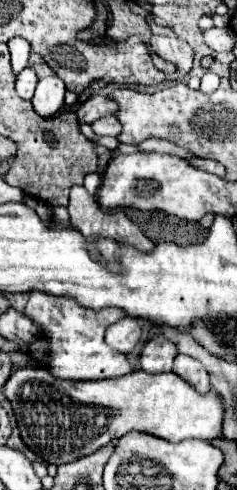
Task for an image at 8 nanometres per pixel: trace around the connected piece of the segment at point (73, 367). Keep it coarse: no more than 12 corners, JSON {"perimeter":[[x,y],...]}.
{"perimeter":[[30,293],[24,315],[50,345],[54,377],[94,381],[132,371],[104,341],[120,309],[90,313]]}

